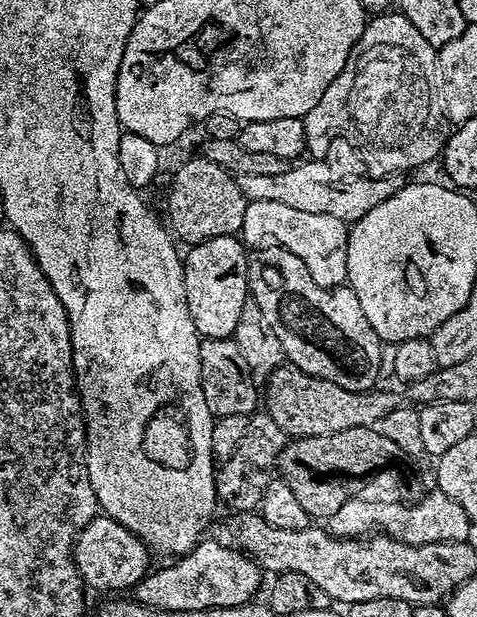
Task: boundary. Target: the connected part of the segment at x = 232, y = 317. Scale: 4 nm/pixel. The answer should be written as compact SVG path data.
M239 235L223 236L222 238L210 238L201 244L191 245L187 249L186 255L183 257L184 262L184 285L186 286L186 306L190 306L190 318L194 318L194 326L198 330L198 334L205 340L210 338L226 338L227 336L235 337L236 327L238 326L238 318L242 315L242 306L250 299L248 291L248 257L249 249L246 247L243 239Z

